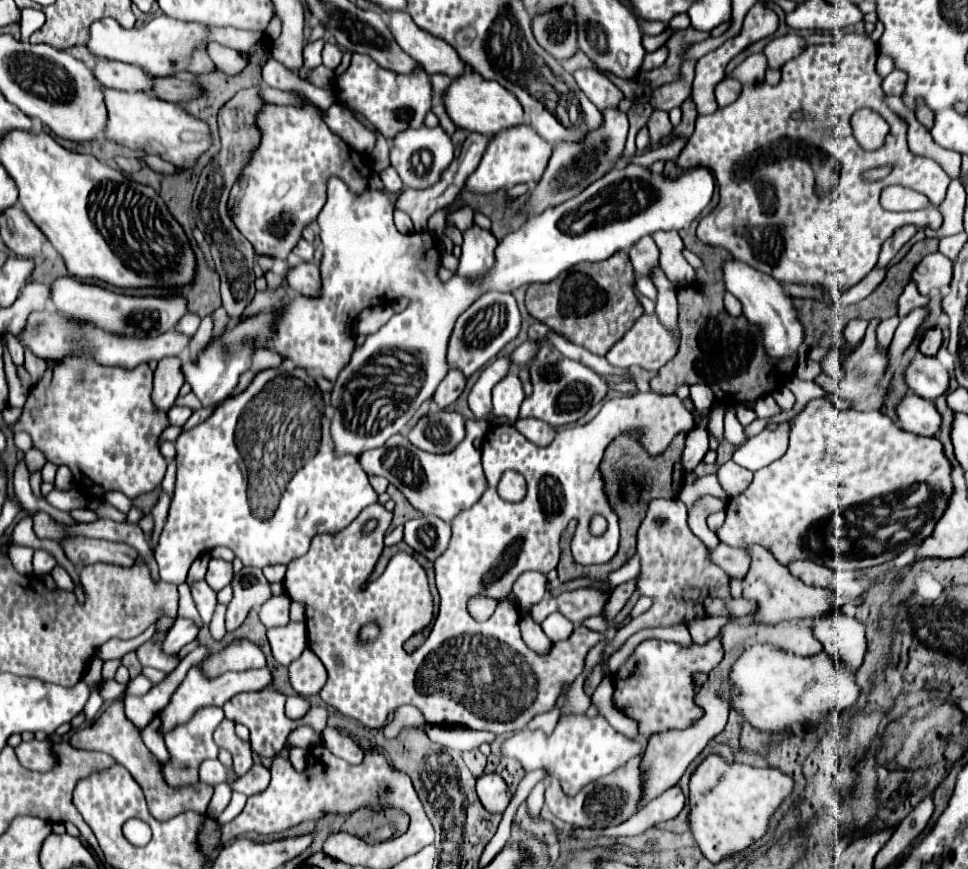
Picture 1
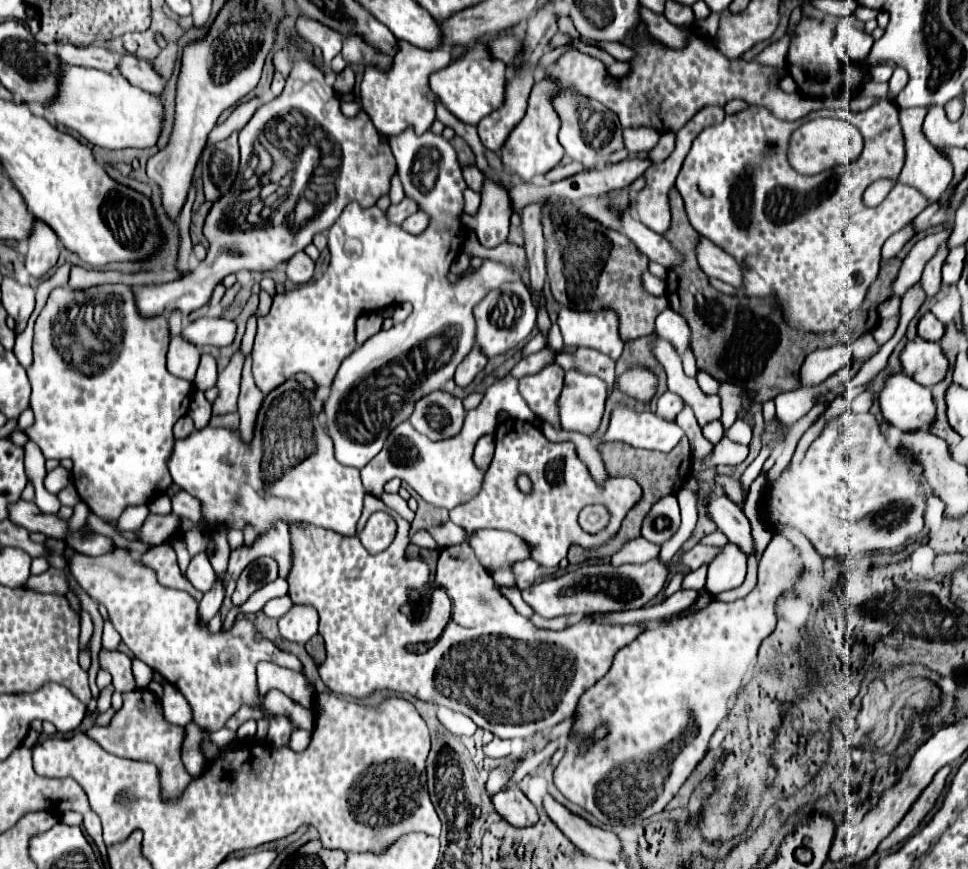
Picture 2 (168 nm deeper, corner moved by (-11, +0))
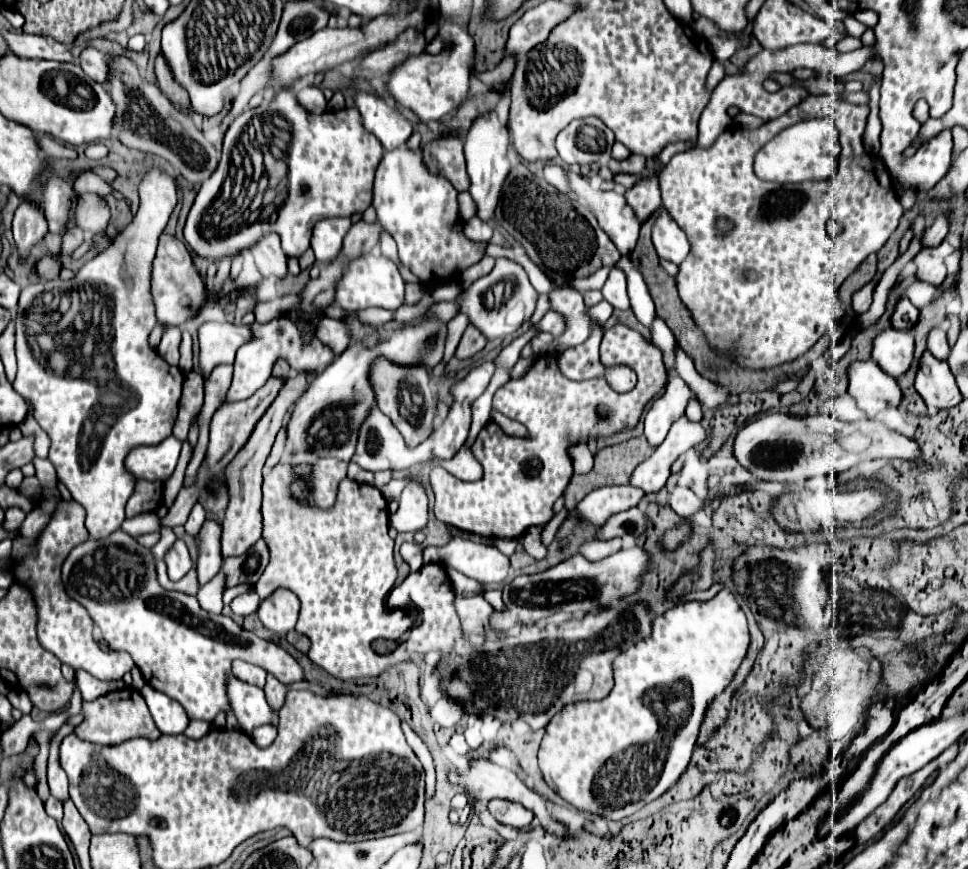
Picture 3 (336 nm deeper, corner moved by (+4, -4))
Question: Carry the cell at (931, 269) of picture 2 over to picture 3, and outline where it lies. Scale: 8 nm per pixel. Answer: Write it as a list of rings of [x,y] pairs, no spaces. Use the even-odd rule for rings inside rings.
[[[939,213],[923,237],[923,247],[937,247],[949,233],[949,215]]]

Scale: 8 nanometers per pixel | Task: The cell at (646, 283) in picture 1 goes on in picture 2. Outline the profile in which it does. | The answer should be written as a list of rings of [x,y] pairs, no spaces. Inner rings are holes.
[[[646,273],[642,277],[642,281],[644,281],[644,287],[646,287],[648,293],[652,293],[652,295],[666,295],[666,281],[662,281],[660,277],[656,277],[652,273]]]

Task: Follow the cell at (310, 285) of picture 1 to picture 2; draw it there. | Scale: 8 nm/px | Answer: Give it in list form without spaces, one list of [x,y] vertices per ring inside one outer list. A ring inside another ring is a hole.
[[[302,251],[302,253],[296,253],[290,261],[288,261],[288,267],[286,267],[286,273],[290,277],[290,281],[298,283],[298,285],[304,285],[312,279],[314,275],[314,261]]]

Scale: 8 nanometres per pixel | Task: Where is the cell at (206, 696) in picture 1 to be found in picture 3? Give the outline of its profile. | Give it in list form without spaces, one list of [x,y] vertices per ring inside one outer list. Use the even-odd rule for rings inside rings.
[[[238,659],[232,663],[232,673],[238,679],[251,683],[251,685],[257,685],[257,687],[263,687],[265,685],[265,677],[267,677],[267,673],[261,667]]]

